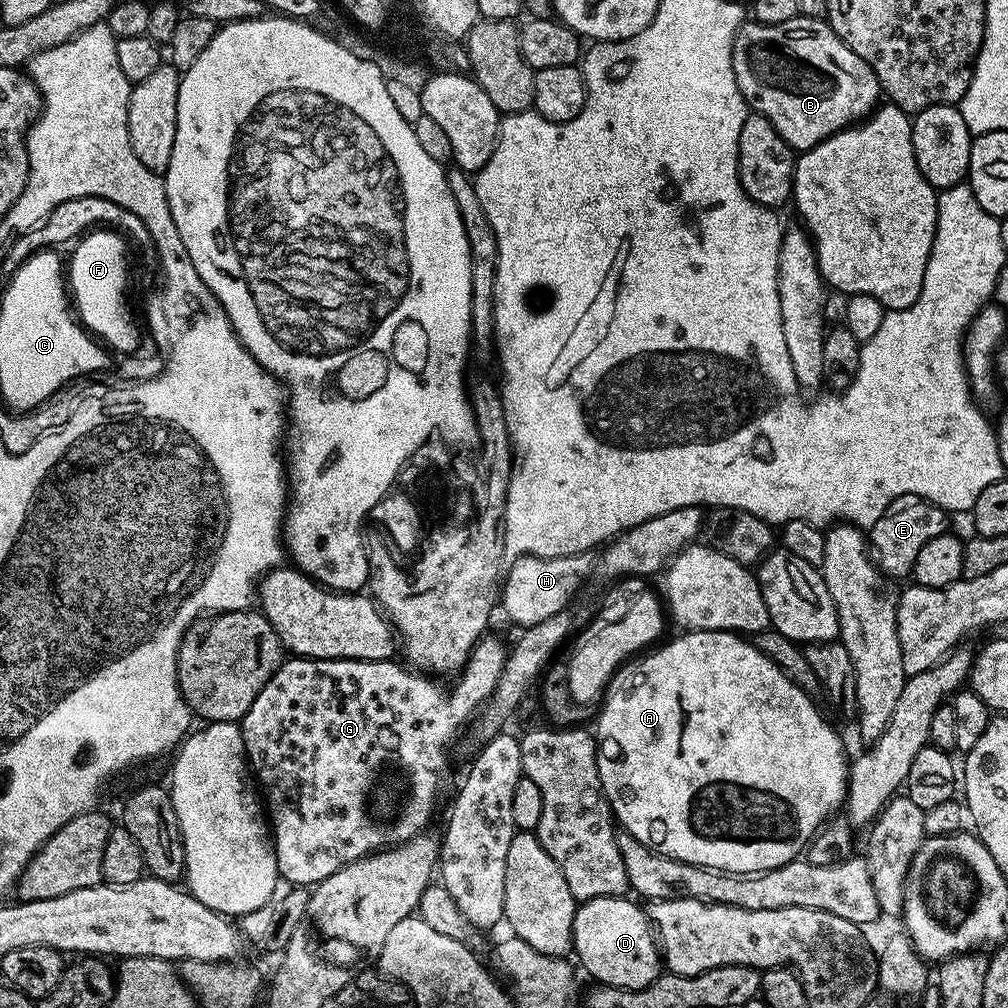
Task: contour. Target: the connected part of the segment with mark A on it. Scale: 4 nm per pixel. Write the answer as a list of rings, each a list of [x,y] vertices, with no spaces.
[[[685,631],[680,635],[684,636],[669,644],[661,643],[652,650],[657,652],[649,651],[625,663],[608,681],[606,695],[602,700],[604,709],[600,712],[600,725],[594,728],[594,732],[598,737],[598,774],[604,787],[604,796],[612,808],[612,815],[623,831],[634,834],[634,838],[638,838],[638,842],[642,842],[647,848],[653,848],[664,856],[687,864],[749,874],[786,866],[807,849],[814,834],[820,830],[820,825],[835,813],[832,811],[839,804],[841,807],[845,803],[850,760],[849,757],[844,757],[844,744],[840,741],[839,734],[824,721],[818,705],[810,702],[804,691],[773,660],[759,652],[751,639],[734,632]]]

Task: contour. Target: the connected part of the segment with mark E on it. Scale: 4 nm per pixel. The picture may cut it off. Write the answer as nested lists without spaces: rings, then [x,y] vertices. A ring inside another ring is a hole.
[[[906,494],[898,497],[885,510],[882,518],[878,518],[878,522],[874,522],[874,526],[867,529],[866,543],[873,562],[889,578],[907,577],[918,558],[918,550],[922,550],[922,546],[926,546],[930,538],[938,538],[949,531],[948,520],[949,513],[920,496]]]

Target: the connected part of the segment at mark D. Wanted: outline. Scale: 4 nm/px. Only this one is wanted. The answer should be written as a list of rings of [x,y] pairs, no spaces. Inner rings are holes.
[[[607,896],[585,900],[577,907],[572,931],[572,947],[574,956],[580,959],[579,967],[589,972],[596,979],[595,983],[610,988],[635,990],[645,988],[655,982],[662,972],[662,956],[658,951],[658,940],[648,919],[647,911],[635,904],[635,899],[628,900],[624,896]]]

